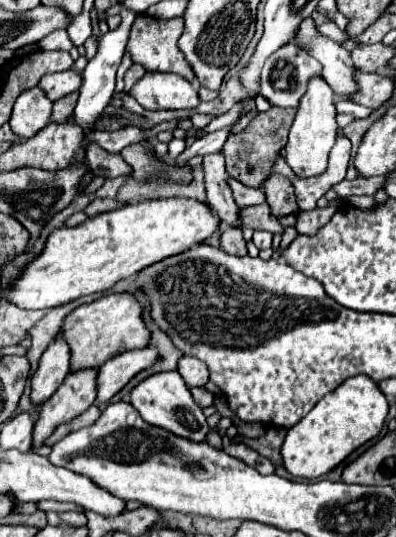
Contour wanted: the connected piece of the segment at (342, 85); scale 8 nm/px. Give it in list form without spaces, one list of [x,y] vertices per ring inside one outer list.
[[[312,16],[302,20],[302,24],[298,26],[294,34],[294,44],[302,46],[322,64],[322,76],[328,80],[338,98],[348,98],[352,92],[356,92],[356,82],[352,74],[354,64],[350,60],[350,54],[340,44],[320,34]]]

